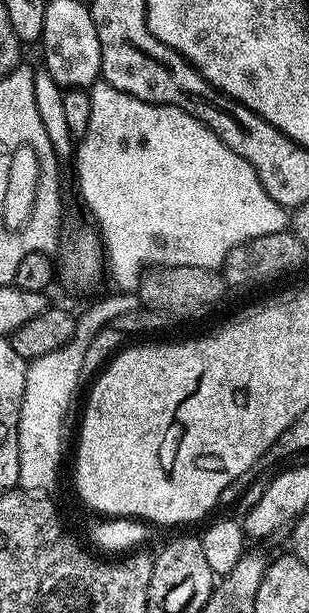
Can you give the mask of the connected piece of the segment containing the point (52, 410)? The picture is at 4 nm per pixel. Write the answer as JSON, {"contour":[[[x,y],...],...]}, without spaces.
{"contour":[[[99,82],[89,89],[91,100],[91,114],[88,119],[87,132],[80,137],[76,144],[76,155],[73,157],[72,164],[78,171],[78,192],[82,195],[84,203],[90,207],[90,212],[94,215],[97,231],[100,233],[101,242],[104,245],[105,255],[108,257],[108,264],[114,267],[114,280],[126,292],[118,292],[115,296],[102,296],[95,302],[91,308],[86,308],[77,317],[78,325],[74,331],[74,337],[64,346],[60,346],[60,350],[52,350],[52,354],[44,354],[44,358],[36,358],[29,361],[26,370],[26,389],[24,390],[24,402],[20,410],[20,418],[18,419],[18,484],[25,491],[31,494],[42,494],[50,488],[58,480],[58,467],[62,464],[62,427],[66,424],[66,411],[70,408],[70,403],[74,400],[74,391],[80,388],[78,375],[81,372],[81,366],[84,363],[84,354],[88,350],[89,343],[92,342],[93,336],[100,333],[102,328],[113,325],[114,320],[120,314],[128,314],[132,310],[140,307],[138,302],[138,293],[135,291],[138,286],[138,278],[144,271],[144,266],[200,266],[201,268],[221,269],[226,263],[226,255],[229,254],[236,246],[240,246],[244,242],[248,242],[252,238],[260,238],[264,234],[272,234],[273,232],[281,232],[287,227],[288,212],[278,205],[278,203],[264,190],[264,186],[256,178],[256,174],[252,170],[252,166],[248,166],[248,162],[244,162],[244,158],[240,158],[236,154],[232,154],[232,150],[228,150],[228,146],[224,146],[224,142],[220,142],[220,138],[216,138],[212,134],[212,130],[208,130],[197,120],[194,120],[188,114],[184,114],[184,110],[180,110],[176,106],[164,106],[163,104],[149,104],[148,102],[140,102],[140,98],[132,98],[132,94],[122,94],[120,90],[116,90],[110,84]]]}

